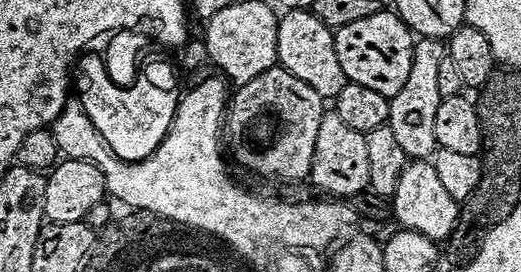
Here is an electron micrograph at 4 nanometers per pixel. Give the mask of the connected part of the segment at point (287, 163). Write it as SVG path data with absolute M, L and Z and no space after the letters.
M281 66L256 74L246 84L237 85L236 91L235 96L233 93L229 97L224 113L224 136L232 160L234 155L240 167L266 180L279 180L282 184L305 181L310 175L316 130L320 130L324 111L322 96L308 82L300 82L296 74L288 74Z

